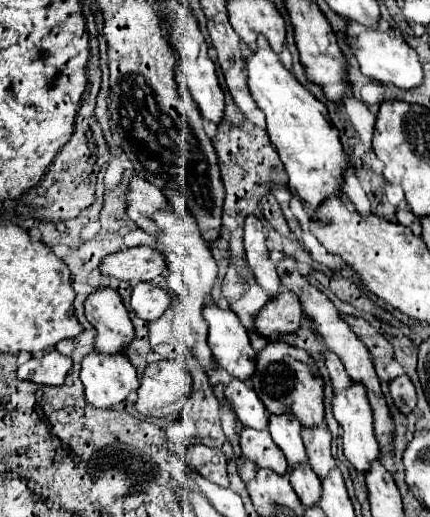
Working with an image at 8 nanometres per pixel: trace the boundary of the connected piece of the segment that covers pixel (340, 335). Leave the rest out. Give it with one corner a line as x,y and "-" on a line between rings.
284,256
284,258
278,262
278,276
280,276
280,282
282,282
290,292
294,292
294,294
298,296
298,300
300,300
300,304
302,304
302,312
306,312
306,314
314,320
314,326
316,326
316,330
318,330
324,346
340,356
340,360
342,360
342,364
346,366
346,372
348,372
348,376
352,378
352,382
354,382
354,384
362,384
362,386
366,388
366,396
368,396
370,406
372,406
372,410
374,410
374,428
376,428
378,442
380,442
382,446
386,446
388,452
392,454
392,452
394,452
394,444
392,444
392,440
394,440
394,420
392,420
392,416
390,416
388,404
386,404
384,394
382,394
382,390
380,390
380,380
378,380
376,370
374,370
374,364
372,364
372,360
370,360
370,352
366,350
366,346
362,346
362,342
358,342
358,336
346,326
346,322
340,318
338,310
334,308
334,304
326,298
326,294
322,294
316,286
312,286
312,284
308,282
306,276
300,274
298,264
296,264
294,258

